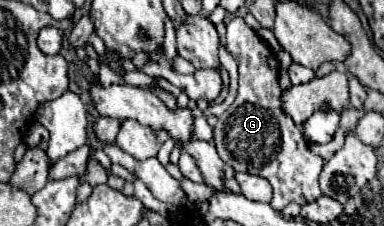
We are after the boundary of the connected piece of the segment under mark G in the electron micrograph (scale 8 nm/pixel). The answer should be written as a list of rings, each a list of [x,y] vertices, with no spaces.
[[[241,16],[227,24],[225,46],[239,62],[239,94],[235,102],[219,116],[215,126],[215,146],[221,160],[237,170],[249,166],[249,172],[263,176],[273,186],[271,206],[283,210],[295,202],[299,206],[315,202],[321,196],[319,174],[323,160],[303,142],[301,128],[281,110],[279,62],[271,48],[245,24]]]

